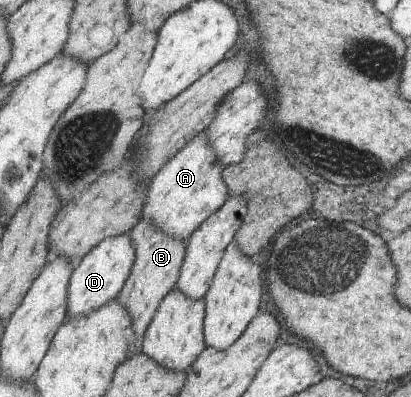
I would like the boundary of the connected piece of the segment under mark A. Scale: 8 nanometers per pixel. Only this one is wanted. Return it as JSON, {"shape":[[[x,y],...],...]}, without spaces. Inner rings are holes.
{"shape":[[[205,131],[177,152],[152,180],[143,217],[151,218],[165,234],[189,240],[193,233],[221,208],[229,198],[229,184],[223,178],[225,164],[217,158]]]}

